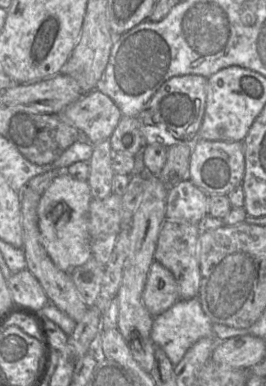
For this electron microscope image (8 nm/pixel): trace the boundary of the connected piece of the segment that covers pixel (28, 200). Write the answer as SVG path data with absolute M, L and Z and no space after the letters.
M28 186L24 187L20 192L22 227L23 227L23 251L27 262L27 269L38 279L43 287L49 301L55 304L61 311L66 313L75 322L80 321L86 313L88 306L82 299L77 287L67 273L59 269L47 254L41 243L40 232L38 227L37 206L41 195L36 193Z

